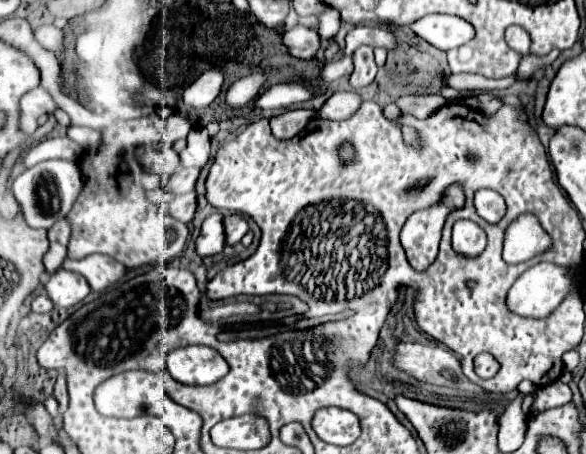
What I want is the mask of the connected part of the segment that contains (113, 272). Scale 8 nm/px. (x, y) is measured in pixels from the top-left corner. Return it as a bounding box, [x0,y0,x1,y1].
[61,255,125,291]

